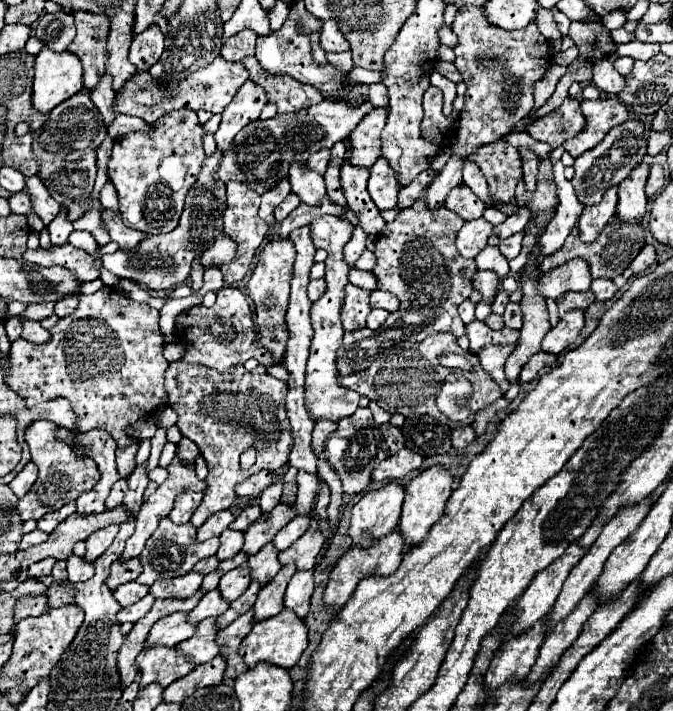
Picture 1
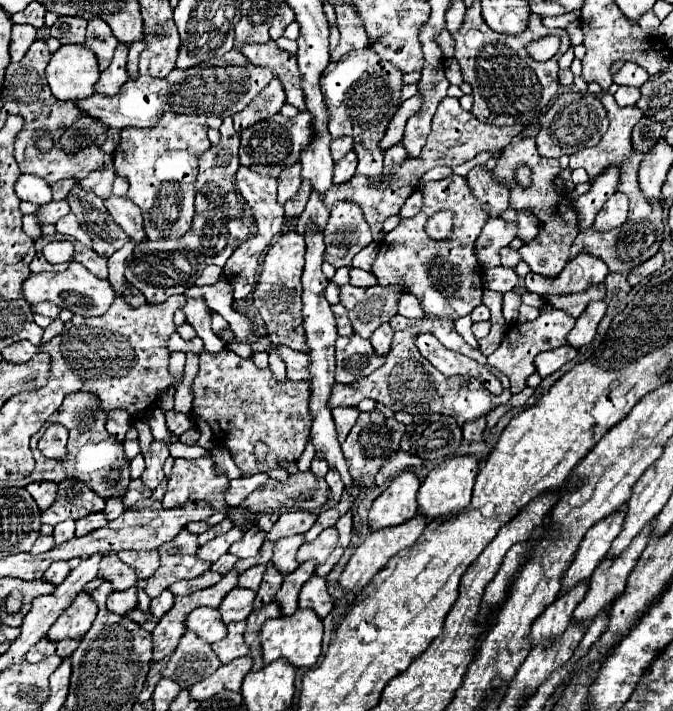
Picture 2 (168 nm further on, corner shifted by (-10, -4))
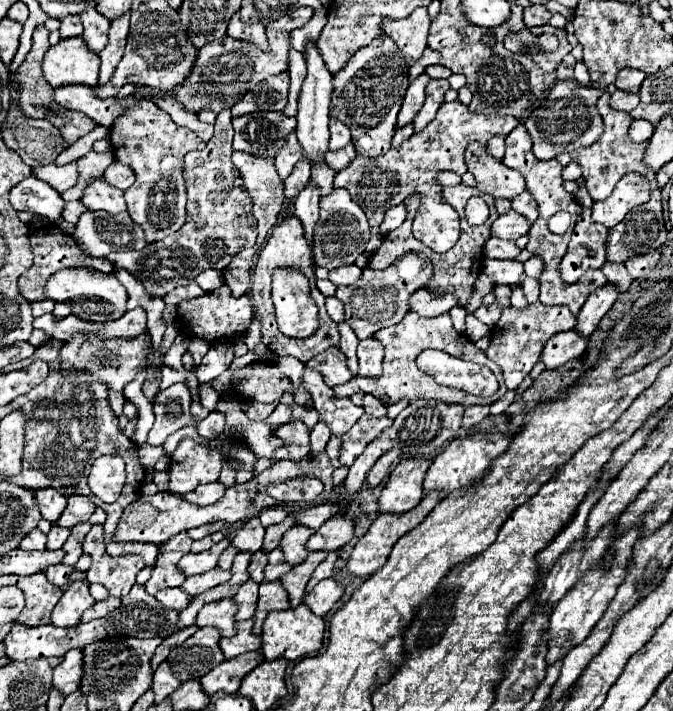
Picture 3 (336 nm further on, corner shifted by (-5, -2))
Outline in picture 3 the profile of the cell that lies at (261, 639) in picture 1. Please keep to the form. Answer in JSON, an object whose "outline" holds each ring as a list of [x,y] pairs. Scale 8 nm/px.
{"outline":[[[301,603],[295,609],[285,609],[285,611],[271,611],[263,623],[263,655],[267,661],[273,659],[303,659],[311,653],[317,653],[323,645],[323,635],[325,635],[325,621],[323,617],[317,617],[305,603]]]}

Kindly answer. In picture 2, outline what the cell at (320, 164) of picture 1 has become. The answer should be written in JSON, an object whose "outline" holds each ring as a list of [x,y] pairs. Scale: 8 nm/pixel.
{"outline":[[[350,137],[334,139],[332,145],[330,145],[330,149],[332,149],[332,159],[334,159],[334,163],[336,163],[336,161],[340,161],[340,159],[352,149],[352,141],[350,141]]]}

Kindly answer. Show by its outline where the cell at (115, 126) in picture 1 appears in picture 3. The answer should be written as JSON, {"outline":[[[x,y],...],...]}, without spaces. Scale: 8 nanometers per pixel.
{"outline":[[[49,163],[49,165],[33,167],[31,171],[33,171],[35,177],[43,179],[45,183],[49,183],[59,193],[77,185],[77,165],[75,163],[69,163],[69,165],[63,165],[63,167],[57,167],[57,165]]]}

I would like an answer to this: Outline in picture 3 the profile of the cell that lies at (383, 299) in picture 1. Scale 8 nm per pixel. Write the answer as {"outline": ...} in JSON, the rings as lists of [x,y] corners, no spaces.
{"outline":[[[421,289],[409,299],[409,305],[411,305],[411,311],[417,311],[419,315],[439,317],[443,313],[449,313],[451,307],[457,305],[457,297],[451,293],[449,295],[433,295],[433,291],[429,291],[429,289]]]}

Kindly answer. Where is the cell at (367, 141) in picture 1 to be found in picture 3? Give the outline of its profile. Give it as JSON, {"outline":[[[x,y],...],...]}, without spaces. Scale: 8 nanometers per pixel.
{"outline":[[[423,73],[419,75],[417,79],[413,79],[409,83],[409,89],[405,93],[405,99],[403,99],[403,109],[399,111],[399,123],[397,127],[403,127],[405,123],[411,123],[413,117],[419,113],[419,109],[423,107],[423,101],[425,101],[425,87],[429,83],[429,75]]]}

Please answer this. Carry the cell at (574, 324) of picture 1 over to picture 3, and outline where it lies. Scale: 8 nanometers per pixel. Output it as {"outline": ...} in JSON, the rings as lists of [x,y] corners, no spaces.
{"outline":[[[605,285],[605,287],[595,289],[589,295],[589,299],[585,301],[581,313],[577,315],[577,325],[575,325],[577,333],[589,337],[597,329],[599,321],[613,307],[613,303],[617,301],[617,297],[619,297],[619,289],[615,285]]]}

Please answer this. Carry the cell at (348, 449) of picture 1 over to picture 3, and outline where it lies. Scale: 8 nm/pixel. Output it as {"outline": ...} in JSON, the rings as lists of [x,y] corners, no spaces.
{"outline":[[[363,415],[353,429],[349,429],[343,435],[343,445],[341,445],[341,457],[339,461],[347,467],[351,467],[355,463],[355,459],[363,453],[363,449],[381,435],[381,431],[385,427],[391,427],[391,419],[389,417],[371,417],[371,415]]]}

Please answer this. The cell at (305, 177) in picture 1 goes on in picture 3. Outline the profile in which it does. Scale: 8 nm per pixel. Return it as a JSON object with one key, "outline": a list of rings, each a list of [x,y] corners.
{"outline":[[[315,45],[307,47],[305,53],[307,63],[307,77],[299,95],[299,113],[297,113],[297,139],[303,145],[303,155],[309,161],[323,159],[323,155],[329,151],[329,103],[333,93],[333,75],[329,75],[329,69],[319,57],[319,51]]]}

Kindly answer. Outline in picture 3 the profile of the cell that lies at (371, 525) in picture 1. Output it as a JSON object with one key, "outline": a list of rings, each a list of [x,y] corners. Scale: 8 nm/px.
{"outline":[[[401,459],[379,497],[379,513],[407,513],[425,497],[423,479],[431,461]]]}

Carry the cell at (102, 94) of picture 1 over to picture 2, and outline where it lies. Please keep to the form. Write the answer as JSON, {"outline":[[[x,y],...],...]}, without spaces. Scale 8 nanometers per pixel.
{"outline":[[[118,45],[116,51],[114,51],[114,59],[112,59],[110,67],[106,71],[102,71],[102,75],[100,75],[98,83],[96,83],[96,93],[104,95],[104,97],[112,97],[128,81],[126,55],[128,55],[128,47]]]}

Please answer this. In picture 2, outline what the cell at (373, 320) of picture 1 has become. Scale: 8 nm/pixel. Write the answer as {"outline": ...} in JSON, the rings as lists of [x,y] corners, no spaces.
{"outline":[[[384,323],[384,325],[380,325],[380,327],[372,333],[370,343],[374,345],[374,351],[376,351],[378,355],[384,355],[384,353],[388,353],[390,347],[392,347],[392,337],[394,337],[394,331],[392,331],[390,323]]]}

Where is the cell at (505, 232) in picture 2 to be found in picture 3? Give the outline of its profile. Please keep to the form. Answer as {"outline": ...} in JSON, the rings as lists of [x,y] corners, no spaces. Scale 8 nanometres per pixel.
{"outline":[[[513,209],[509,213],[499,215],[499,219],[491,227],[495,237],[499,237],[499,239],[513,239],[513,241],[519,239],[521,235],[527,235],[529,229],[531,229],[531,223],[523,215],[519,215],[517,211],[513,211]]]}

